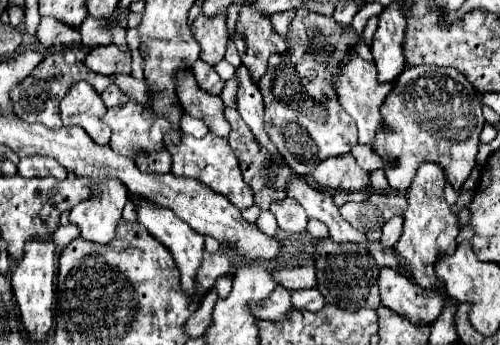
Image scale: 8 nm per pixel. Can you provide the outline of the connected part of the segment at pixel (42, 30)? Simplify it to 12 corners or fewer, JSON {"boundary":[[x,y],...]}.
{"boundary":[[44,16],[36,38],[44,48],[76,46],[78,30]]}

